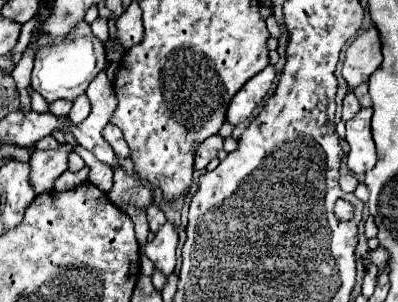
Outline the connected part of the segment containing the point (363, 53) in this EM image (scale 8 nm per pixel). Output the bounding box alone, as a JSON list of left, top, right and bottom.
[342,28,382,90]

